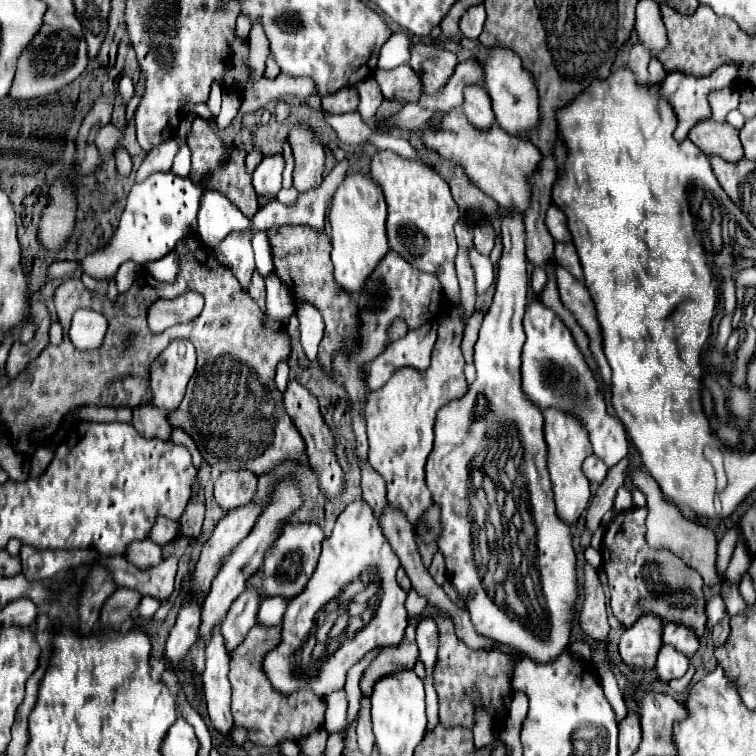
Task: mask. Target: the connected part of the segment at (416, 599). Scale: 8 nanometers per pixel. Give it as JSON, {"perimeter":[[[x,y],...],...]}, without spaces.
{"perimeter":[[[411,589],[411,591],[407,593],[407,607],[415,607],[415,611],[411,611],[411,617],[413,617],[413,615],[417,617],[419,613],[423,613],[425,605],[427,605],[427,599],[425,599],[423,595],[419,595],[415,589]]]}

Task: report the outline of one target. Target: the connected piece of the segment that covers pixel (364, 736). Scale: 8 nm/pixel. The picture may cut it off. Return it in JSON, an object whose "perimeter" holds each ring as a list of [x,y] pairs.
{"perimeter":[[[361,697],[359,701],[359,719],[357,719],[357,739],[359,739],[359,749],[363,755],[371,755],[375,737],[371,731],[371,705],[367,697]]]}

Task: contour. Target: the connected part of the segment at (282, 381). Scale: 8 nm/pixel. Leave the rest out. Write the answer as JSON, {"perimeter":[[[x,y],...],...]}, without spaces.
{"perimeter":[[[281,361],[277,365],[277,375],[275,375],[275,385],[277,389],[283,393],[285,387],[287,387],[287,381],[289,381],[289,367],[287,367],[287,361]]]}

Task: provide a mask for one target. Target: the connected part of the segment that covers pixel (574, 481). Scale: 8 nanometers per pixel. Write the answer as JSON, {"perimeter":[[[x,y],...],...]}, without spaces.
{"perimeter":[[[545,409],[543,417],[545,417],[545,441],[549,447],[549,473],[553,481],[557,513],[565,523],[575,525],[581,513],[587,509],[591,497],[589,479],[581,471],[581,463],[585,461],[585,457],[593,453],[589,435],[577,417],[571,417],[559,409]]]}

